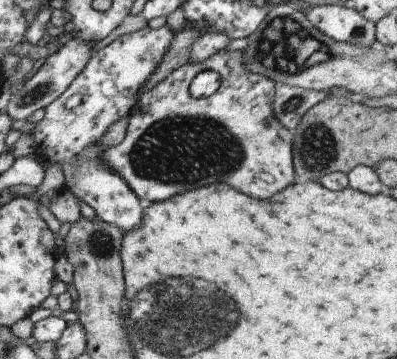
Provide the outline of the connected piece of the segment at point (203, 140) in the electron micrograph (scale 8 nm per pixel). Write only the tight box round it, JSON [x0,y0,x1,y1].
[101,49,295,203]

